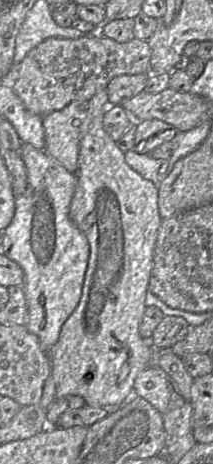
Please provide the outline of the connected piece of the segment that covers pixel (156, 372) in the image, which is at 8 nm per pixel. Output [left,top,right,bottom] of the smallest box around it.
[134,367,171,414]

